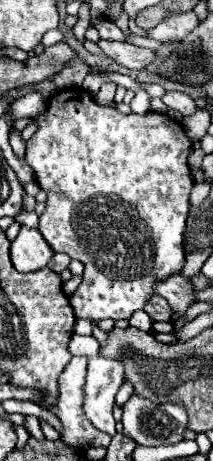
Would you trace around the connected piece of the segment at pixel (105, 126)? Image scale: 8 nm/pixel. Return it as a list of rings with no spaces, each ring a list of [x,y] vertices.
[[[69,88],[69,90],[59,90],[53,98],[51,104],[47,106],[45,112],[41,112],[37,118],[37,132],[26,142],[25,160],[35,172],[35,180],[47,194],[47,208],[43,216],[39,218],[39,232],[43,238],[49,242],[49,246],[55,252],[65,252],[71,258],[77,258],[85,264],[83,272],[83,282],[79,288],[71,294],[71,306],[75,310],[77,318],[89,318],[89,320],[103,320],[103,318],[131,318],[135,310],[141,310],[145,302],[153,296],[153,284],[157,280],[163,280],[165,276],[177,274],[179,268],[183,266],[185,254],[183,254],[183,230],[185,230],[185,218],[189,214],[189,194],[193,186],[191,170],[187,164],[187,156],[191,152],[191,140],[185,134],[183,126],[175,120],[171,120],[167,114],[159,112],[149,112],[149,114],[121,114],[115,108],[109,106],[99,106],[93,96],[81,88]]]

